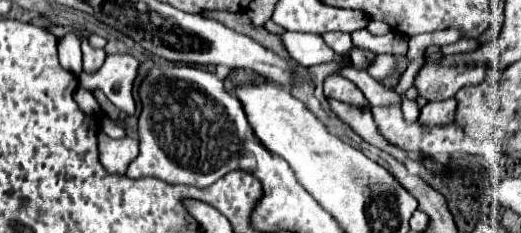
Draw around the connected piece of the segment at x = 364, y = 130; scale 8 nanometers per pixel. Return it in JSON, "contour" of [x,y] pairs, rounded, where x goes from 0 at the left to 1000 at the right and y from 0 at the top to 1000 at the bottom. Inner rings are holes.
{"contour":[[[630,421],[630,446],[633,446],[637,481],[641,481],[645,498],[653,498],[660,524],[668,524],[706,618],[714,618],[714,627],[722,627],[722,635],[733,635],[737,652],[745,652],[749,670],[756,670],[756,678],[760,678],[764,695],[772,695],[772,704],[783,704],[783,695],[787,695],[787,678],[783,678],[783,661],[779,661],[775,644],[752,627],[749,609],[741,609],[741,601],[733,592],[733,575],[729,575],[726,549],[722,549],[722,524],[714,515],[710,472],[691,472],[691,464],[683,464],[683,455],[672,455],[672,446],[637,429],[637,421]]]}

